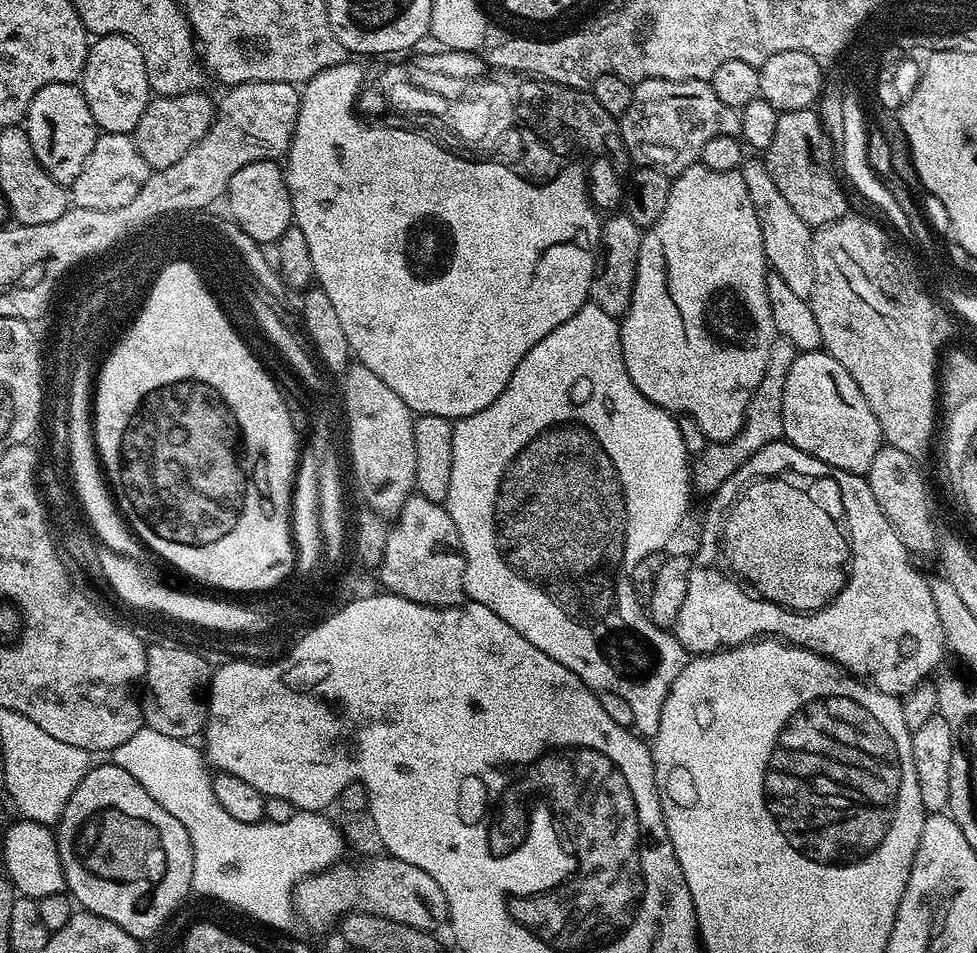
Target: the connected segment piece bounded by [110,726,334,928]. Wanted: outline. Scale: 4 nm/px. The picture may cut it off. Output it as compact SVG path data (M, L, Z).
M147 726L141 727L138 734L134 734L134 738L130 738L130 742L122 742L122 746L118 746L111 754L111 763L117 764L122 770L126 770L126 774L130 774L139 784L146 790L146 794L150 794L150 798L154 798L154 802L158 802L158 806L162 806L162 810L166 810L170 814L174 814L174 818L178 818L178 822L182 822L182 826L186 826L186 830L190 834L190 842L192 843L192 887L193 893L197 892L200 896L213 896L216 900L221 900L224 904L229 904L232 908L237 908L240 912L245 912L248 916L253 916L256 920L261 920L264 924L277 924L280 928L288 928L294 921L294 893L296 885L306 877L322 872L327 868L334 866L330 860L316 860L316 864L312 864L312 856L324 856L324 852L332 852L332 848L324 848L324 840L312 840L312 844L304 844L304 820L298 819L296 814L290 818L288 822L281 825L269 822L261 822L258 824L247 824L246 822L237 822L235 818L230 818L230 814L226 814L226 810L222 810L222 806L218 802L218 798L212 789L212 776L210 775L209 765L206 763L206 756L203 751L200 752L195 748L195 743L187 740L179 740L178 738L170 738L166 734L158 734L158 730Z

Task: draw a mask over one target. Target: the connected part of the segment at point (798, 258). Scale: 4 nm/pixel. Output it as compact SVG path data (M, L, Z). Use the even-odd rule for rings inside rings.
M745 159L742 165L742 175L746 182L746 190L750 190L750 202L754 202L754 214L758 214L758 222L762 230L762 242L764 243L764 256L768 259L768 267L776 272L786 286L798 298L808 300L814 290L814 262L812 261L812 234L813 229L798 214L786 198L774 186L774 178L770 178L768 168L763 159Z

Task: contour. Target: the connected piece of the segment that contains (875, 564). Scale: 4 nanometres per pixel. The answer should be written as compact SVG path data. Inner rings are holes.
M835 470L831 475L844 503L844 516L848 519L846 536L850 541L850 571L841 591L816 611L792 611L790 620L770 616L764 610L730 610L718 596L686 596L682 598L682 606L676 615L674 635L688 654L719 652L757 638L775 638L798 648L809 648L819 656L836 661L853 677L865 676L878 691L897 692L897 697L903 698L925 683L931 677L928 675L939 666L940 659L946 656L944 628L940 625L938 610L934 606L932 584L924 581L919 570L912 565L913 557L902 538L898 538L882 506L878 506L878 498L874 498L874 490L870 490L867 479L846 470Z

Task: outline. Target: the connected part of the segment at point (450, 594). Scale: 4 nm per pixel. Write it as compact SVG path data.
M413 494L395 517L396 529L389 531L385 538L384 554L378 565L378 580L391 595L401 596L432 608L451 608L465 599L464 551L460 545L460 535L454 526L444 504L430 502L425 496Z

